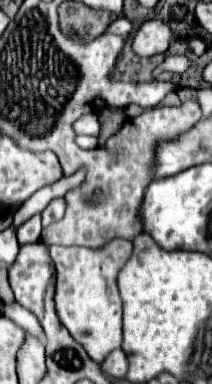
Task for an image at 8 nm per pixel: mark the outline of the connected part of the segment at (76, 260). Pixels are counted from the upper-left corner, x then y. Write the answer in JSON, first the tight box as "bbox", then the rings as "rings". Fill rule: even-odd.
{"bbox":[49,237,131,363],"rings":[[[115,237],[99,249],[49,245],[55,265],[55,311],[67,331],[81,343],[87,355],[101,363],[113,349],[121,347],[121,297],[117,291],[117,273],[131,255],[131,241]]]}

